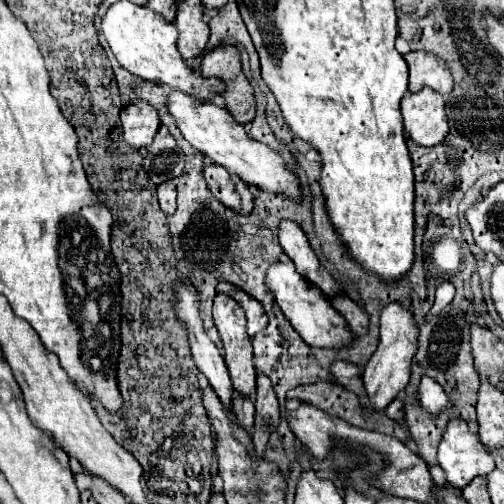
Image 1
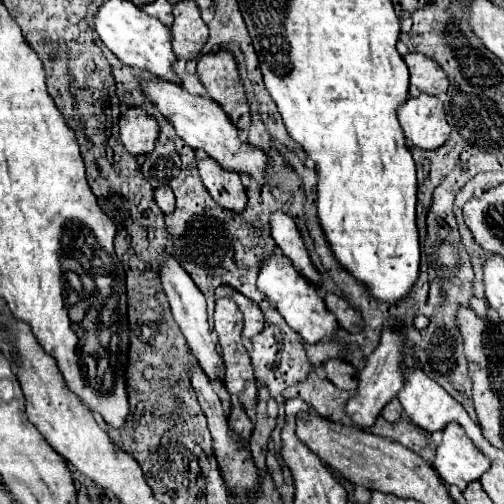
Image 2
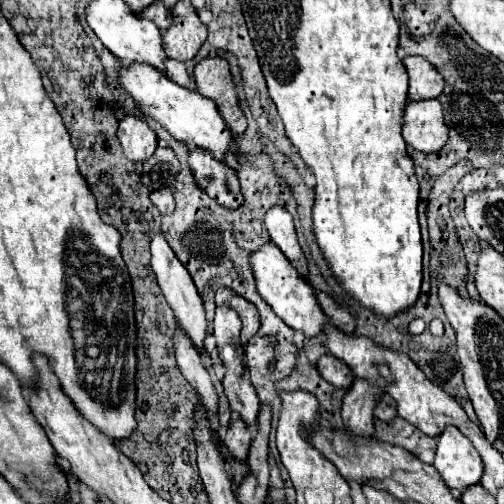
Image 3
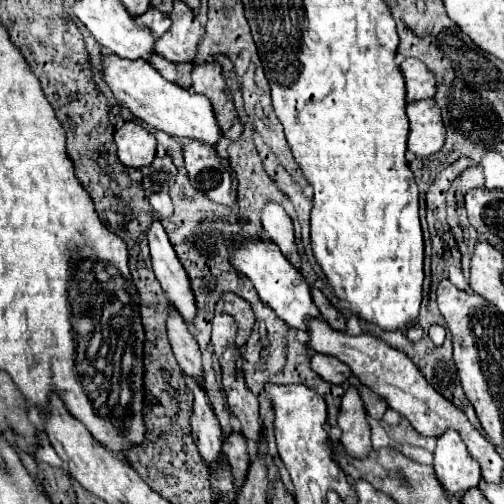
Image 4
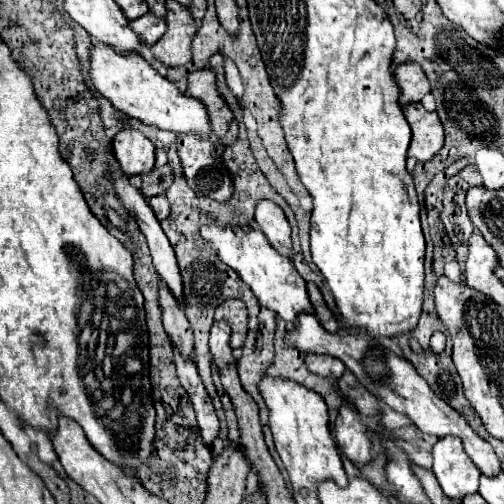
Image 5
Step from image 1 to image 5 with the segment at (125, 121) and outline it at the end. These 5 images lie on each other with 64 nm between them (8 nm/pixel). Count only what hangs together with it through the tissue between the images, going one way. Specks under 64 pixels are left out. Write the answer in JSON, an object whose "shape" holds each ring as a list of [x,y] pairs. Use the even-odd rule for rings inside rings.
{"shape":[[[124,128],[112,140],[114,156],[128,174],[142,174],[154,166],[154,144],[138,130]]]}

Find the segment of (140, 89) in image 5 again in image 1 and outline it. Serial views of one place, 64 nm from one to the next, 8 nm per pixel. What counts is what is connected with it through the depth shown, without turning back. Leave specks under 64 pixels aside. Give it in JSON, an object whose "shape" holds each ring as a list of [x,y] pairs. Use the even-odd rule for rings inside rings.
{"shape":[[[172,90],[168,94],[168,110],[176,118],[176,124],[182,132],[182,136],[194,148],[198,148],[206,158],[210,158],[214,164],[224,166],[230,174],[236,174],[246,184],[252,184],[264,192],[282,194],[282,196],[288,196],[290,200],[296,200],[296,202],[302,200],[300,180],[286,166],[284,158],[276,150],[272,150],[270,146],[250,138],[250,134],[244,130],[244,126],[238,124],[226,108],[220,108],[212,102],[202,104],[184,92]]]}

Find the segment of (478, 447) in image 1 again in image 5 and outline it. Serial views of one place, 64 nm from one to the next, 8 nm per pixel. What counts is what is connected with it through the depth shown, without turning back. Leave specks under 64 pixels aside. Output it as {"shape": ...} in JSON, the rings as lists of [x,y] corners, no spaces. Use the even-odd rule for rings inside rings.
{"shape":[[[456,436],[440,438],[434,448],[434,466],[432,472],[436,474],[442,490],[452,500],[462,500],[466,494],[478,492],[478,478],[482,472],[464,452],[462,440]]]}

